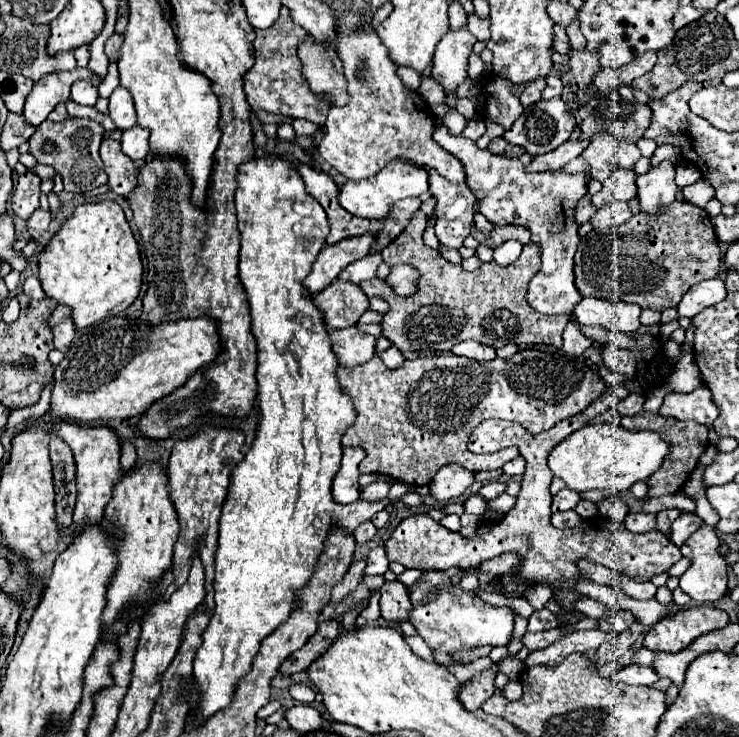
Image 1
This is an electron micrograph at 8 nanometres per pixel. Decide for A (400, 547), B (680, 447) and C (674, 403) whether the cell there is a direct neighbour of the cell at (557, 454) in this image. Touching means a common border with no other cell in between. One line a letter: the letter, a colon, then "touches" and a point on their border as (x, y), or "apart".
A: touches (556, 445)
B: touches (659, 436)
C: apart

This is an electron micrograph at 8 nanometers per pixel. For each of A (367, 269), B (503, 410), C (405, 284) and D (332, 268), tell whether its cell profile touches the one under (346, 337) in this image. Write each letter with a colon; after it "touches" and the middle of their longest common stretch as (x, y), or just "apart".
A: apart
B: touches (356, 365)
C: apart
D: apart

